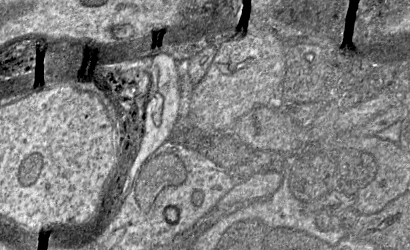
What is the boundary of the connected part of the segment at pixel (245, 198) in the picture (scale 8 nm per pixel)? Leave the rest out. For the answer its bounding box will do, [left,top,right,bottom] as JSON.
[216,172,282,206]

